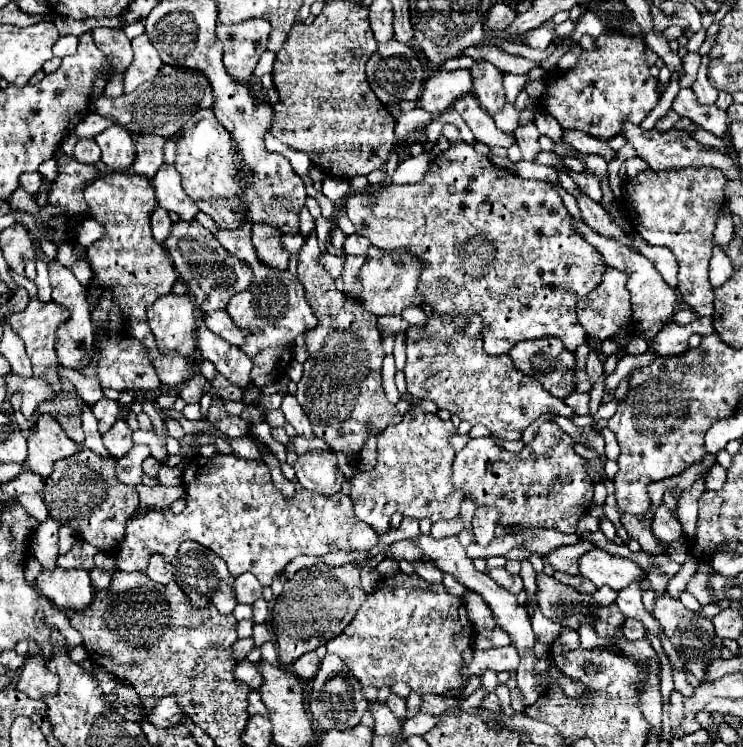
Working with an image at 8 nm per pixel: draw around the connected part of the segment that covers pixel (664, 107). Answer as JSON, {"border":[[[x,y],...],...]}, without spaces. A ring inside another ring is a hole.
{"border":[[[672,72],[671,82],[668,84],[665,91],[660,95],[656,107],[648,114],[648,116],[640,124],[640,126],[643,129],[653,129],[657,121],[671,109],[672,103],[680,89],[678,79],[678,74]]]}

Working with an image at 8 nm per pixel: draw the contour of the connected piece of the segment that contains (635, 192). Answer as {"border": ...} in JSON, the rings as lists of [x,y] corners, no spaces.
{"border":[[[688,167],[666,171],[646,169],[624,187],[624,215],[628,215],[632,227],[650,243],[668,247],[678,263],[678,289],[684,301],[700,315],[712,317],[714,295],[708,281],[708,263],[712,257],[712,233],[716,219],[724,207],[724,185],[726,177],[722,171],[710,167]]]}

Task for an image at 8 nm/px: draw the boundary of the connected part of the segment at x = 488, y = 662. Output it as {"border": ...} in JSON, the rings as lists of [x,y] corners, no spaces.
{"border":[[[496,647],[496,649],[476,649],[474,651],[474,657],[472,657],[472,663],[462,667],[462,677],[468,679],[468,677],[482,677],[482,673],[486,669],[492,669],[492,671],[512,671],[516,669],[520,663],[520,657],[518,657],[518,651],[516,647]]]}

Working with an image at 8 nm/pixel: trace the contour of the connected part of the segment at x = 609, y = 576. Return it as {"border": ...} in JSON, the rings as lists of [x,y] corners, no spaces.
{"border":[[[592,549],[580,559],[580,575],[588,577],[596,587],[608,585],[620,591],[636,579],[642,579],[646,571],[632,559],[622,559],[604,549]]]}

